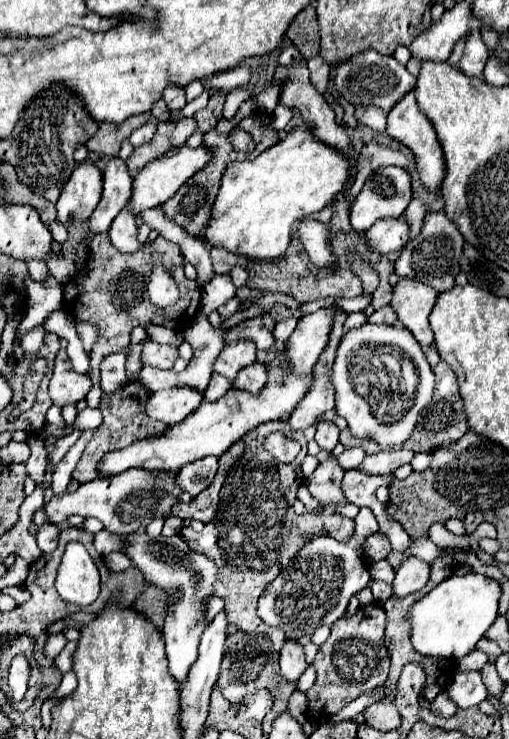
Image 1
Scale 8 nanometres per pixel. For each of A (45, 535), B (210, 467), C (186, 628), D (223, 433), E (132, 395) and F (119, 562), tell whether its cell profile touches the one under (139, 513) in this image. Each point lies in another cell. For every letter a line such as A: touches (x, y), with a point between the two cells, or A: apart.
A: touches (49, 522)
B: touches (179, 483)
C: touches (135, 530)
D: touches (143, 469)
E: touches (90, 481)
F: apart

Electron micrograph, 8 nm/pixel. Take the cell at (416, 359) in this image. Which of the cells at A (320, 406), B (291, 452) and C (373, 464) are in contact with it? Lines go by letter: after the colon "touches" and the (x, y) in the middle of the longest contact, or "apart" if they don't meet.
A: touches (331, 371)
B: apart
C: touches (392, 449)

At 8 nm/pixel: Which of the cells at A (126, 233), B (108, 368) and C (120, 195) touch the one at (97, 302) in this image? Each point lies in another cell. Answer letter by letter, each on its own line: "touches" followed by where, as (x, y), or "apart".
A: touches (118, 248)
B: touches (104, 358)
C: touches (99, 232)

